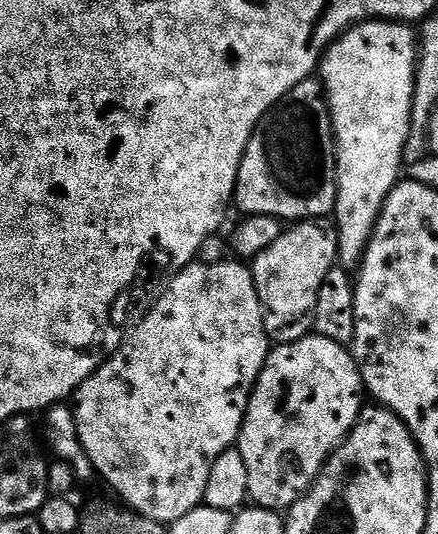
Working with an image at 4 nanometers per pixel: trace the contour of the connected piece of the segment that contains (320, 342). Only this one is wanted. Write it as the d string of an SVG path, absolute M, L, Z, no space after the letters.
M308 335L288 345L276 344L255 380L243 426L239 428L237 448L241 459L245 459L245 475L249 475L248 498L260 509L290 510L311 488L339 442L351 432L359 410L364 408L364 393L359 366L348 346L318 335Z

